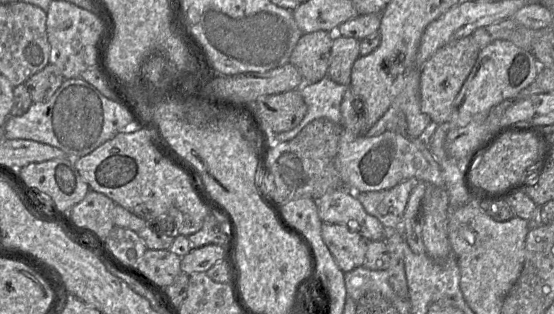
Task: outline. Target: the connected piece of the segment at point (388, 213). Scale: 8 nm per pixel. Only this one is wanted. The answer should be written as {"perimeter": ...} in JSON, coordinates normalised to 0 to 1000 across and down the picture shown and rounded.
{"perimeter":[[[729,573],[708,599],[643,615],[664,682],[681,694],[699,732],[724,732],[724,701],[749,580]]]}

